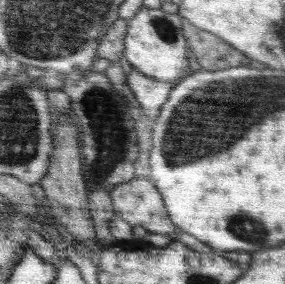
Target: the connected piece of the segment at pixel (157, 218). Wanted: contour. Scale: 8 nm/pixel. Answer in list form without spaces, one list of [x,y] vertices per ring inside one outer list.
[[[145,174],[125,182],[123,185],[117,185],[111,195],[116,216],[128,222],[132,228],[142,226],[147,232],[169,236],[171,240],[177,240],[173,232],[177,226],[172,222],[164,198],[156,184],[151,182]]]

